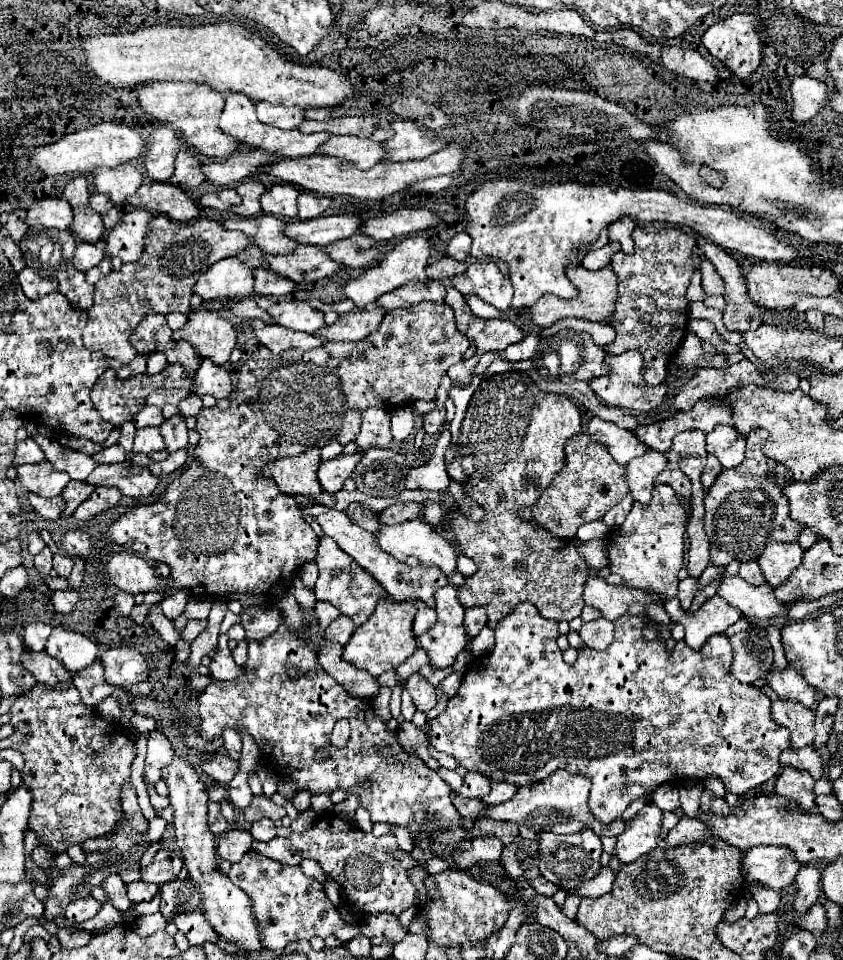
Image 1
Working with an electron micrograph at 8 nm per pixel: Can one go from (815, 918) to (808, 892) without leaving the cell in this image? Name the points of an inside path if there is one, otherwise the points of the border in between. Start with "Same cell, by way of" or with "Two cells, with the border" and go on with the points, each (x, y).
Two cells, with the border (793, 915), (804, 916), (804, 914), (808, 913), (809, 909), (812, 909), (813, 905), (816, 905), (816, 902), (820, 900)

